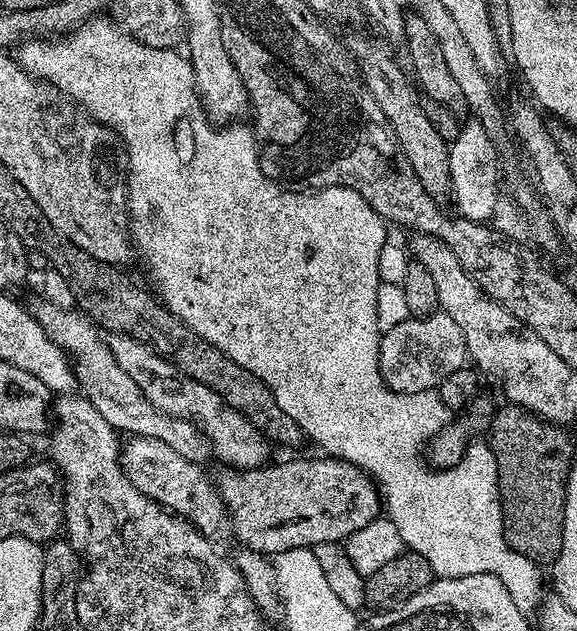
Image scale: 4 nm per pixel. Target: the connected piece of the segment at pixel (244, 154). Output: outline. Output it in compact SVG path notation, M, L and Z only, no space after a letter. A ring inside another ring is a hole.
M95 19L84 23L78 29L60 36L58 39L31 39L20 44L17 49L20 58L35 53L31 61L22 62L23 69L40 81L50 83L57 87L64 98L72 97L79 105L88 109L94 120L100 125L106 125L114 131L127 151L127 208L131 223L131 236L136 250L143 252L147 265L151 268L151 277L155 280L157 296L175 317L187 325L201 339L205 339L213 347L217 347L226 357L233 359L245 371L259 378L269 387L273 399L277 399L277 407L289 415L297 423L300 434L312 437L326 456L331 459L347 461L362 469L372 481L375 482L380 494L382 504L385 506L386 516L403 533L404 546L410 552L421 555L429 563L432 574L436 578L464 577L488 573L501 583L513 595L513 603L523 613L534 614L538 610L539 602L545 596L543 590L543 577L540 566L530 561L525 555L513 551L503 534L503 512L499 502L499 476L497 475L497 459L490 451L483 453L468 452L465 457L465 466L454 470L455 485L435 485L435 473L423 462L422 453L428 448L432 437L447 428L453 414L450 409L441 403L438 392L430 393L395 393L383 381L379 370L379 338L381 336L377 327L377 287L380 279L378 275L378 260L381 249L389 241L388 226L382 217L357 195L355 189L346 189L334 185L328 189L314 191L296 191L290 187L278 185L271 181L261 171L259 166L259 146L255 140L254 132L246 124L236 124L234 127L216 127L209 120L203 102L199 100L199 92L195 90L195 76L191 70L191 62L182 52L175 49L158 49L149 47L131 34L123 32L118 25Z

